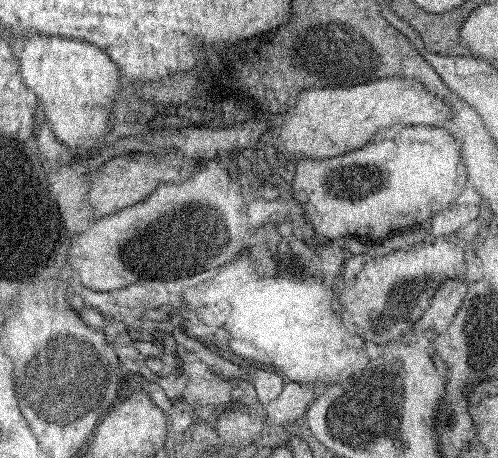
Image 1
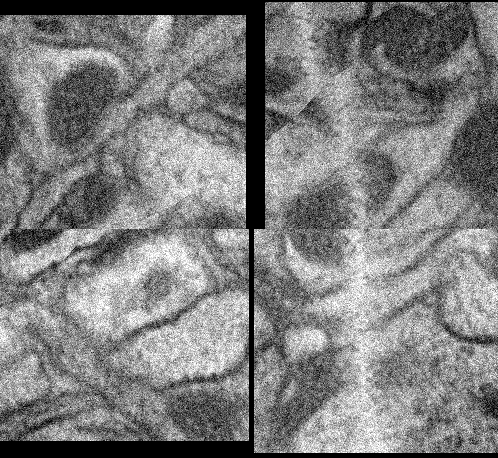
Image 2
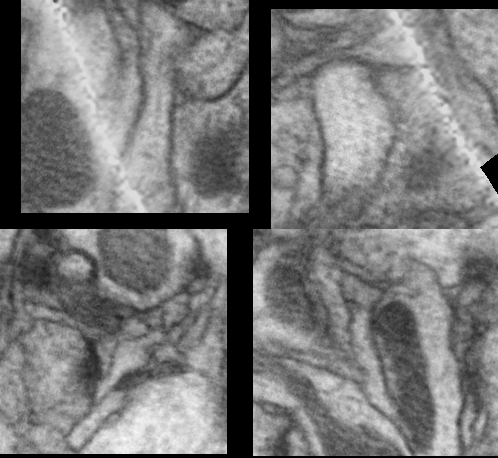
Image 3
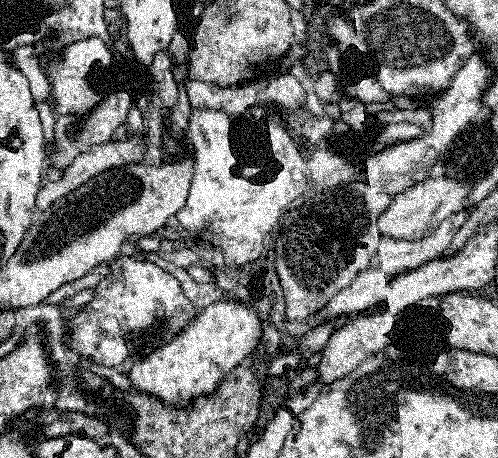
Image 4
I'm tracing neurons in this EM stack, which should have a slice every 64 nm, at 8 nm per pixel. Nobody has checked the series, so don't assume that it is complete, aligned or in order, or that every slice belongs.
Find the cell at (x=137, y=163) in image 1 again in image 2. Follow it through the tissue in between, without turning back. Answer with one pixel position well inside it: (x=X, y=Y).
(x=433, y=215)

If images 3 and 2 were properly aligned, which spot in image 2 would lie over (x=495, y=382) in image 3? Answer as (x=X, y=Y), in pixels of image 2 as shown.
(x=127, y=264)

